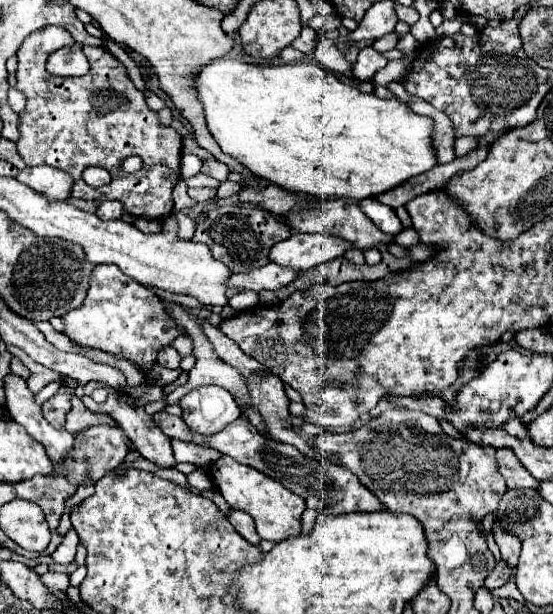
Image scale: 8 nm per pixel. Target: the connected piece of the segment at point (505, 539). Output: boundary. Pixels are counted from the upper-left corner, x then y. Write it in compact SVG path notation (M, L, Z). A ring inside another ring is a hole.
M497 521L493 523L493 531L495 531L495 541L497 541L499 549L501 549L503 559L507 559L513 565L513 571L515 571L519 551L521 551L521 541L517 537L513 537L509 531L505 531Z

